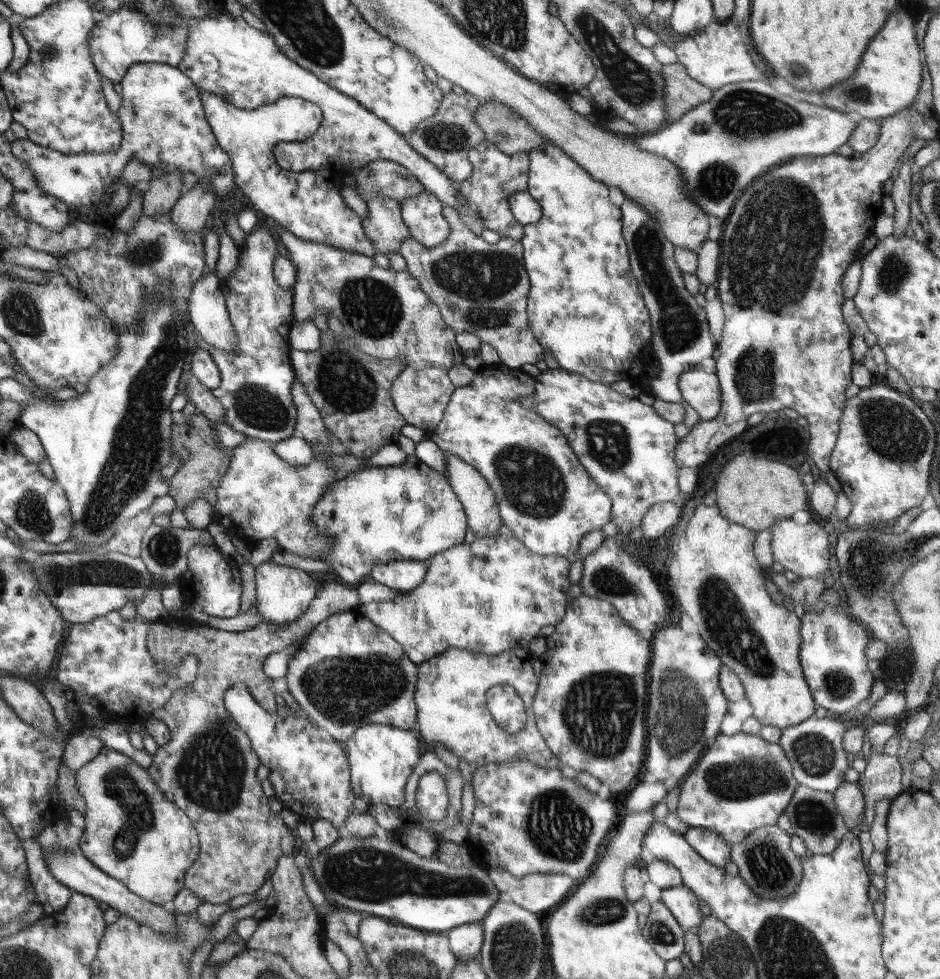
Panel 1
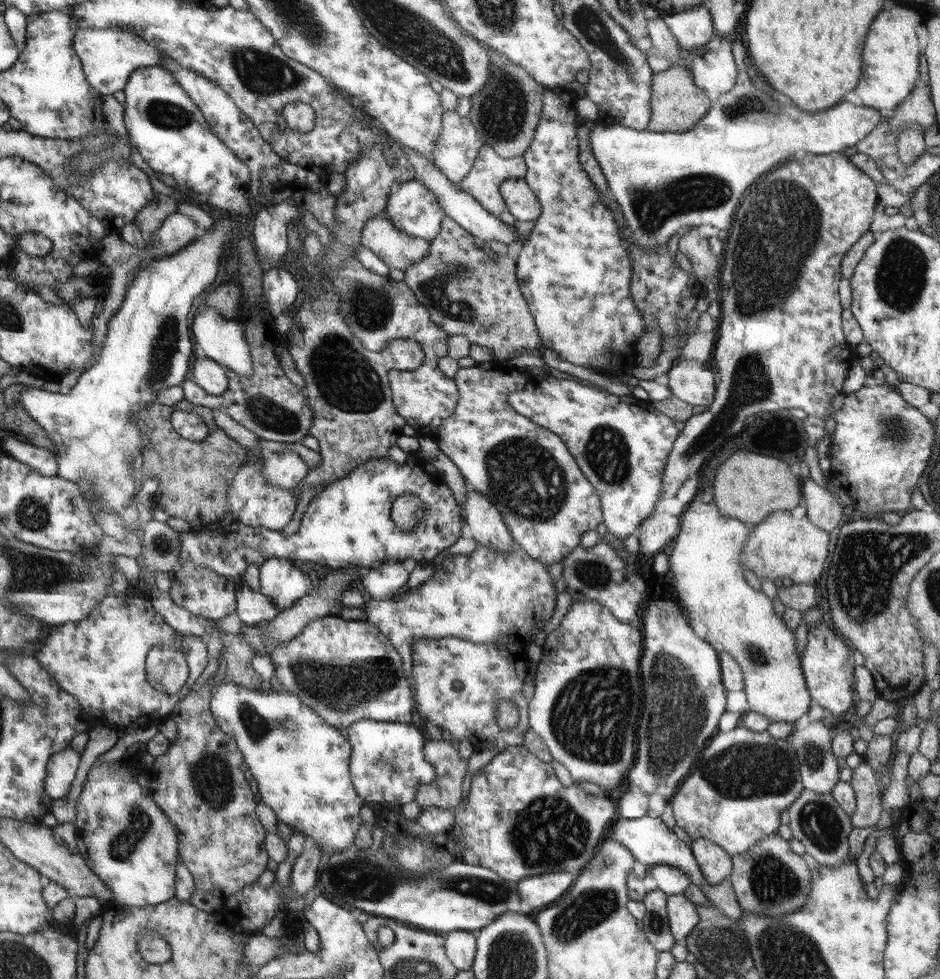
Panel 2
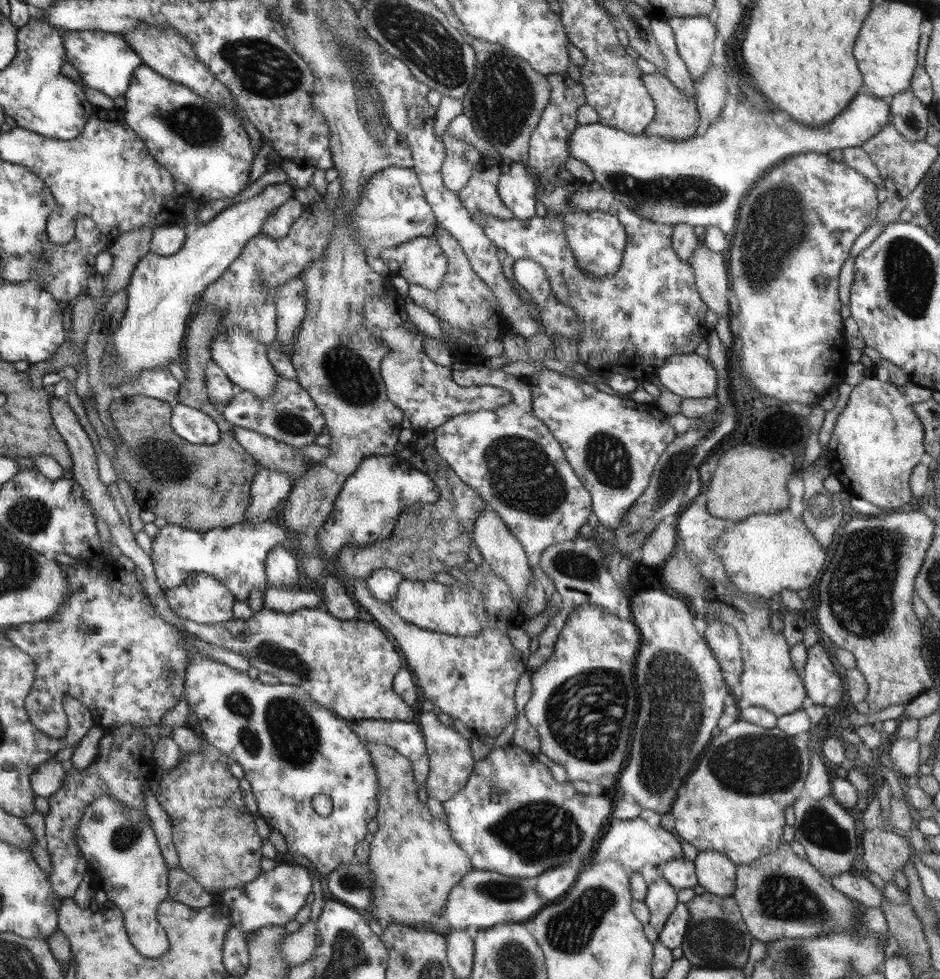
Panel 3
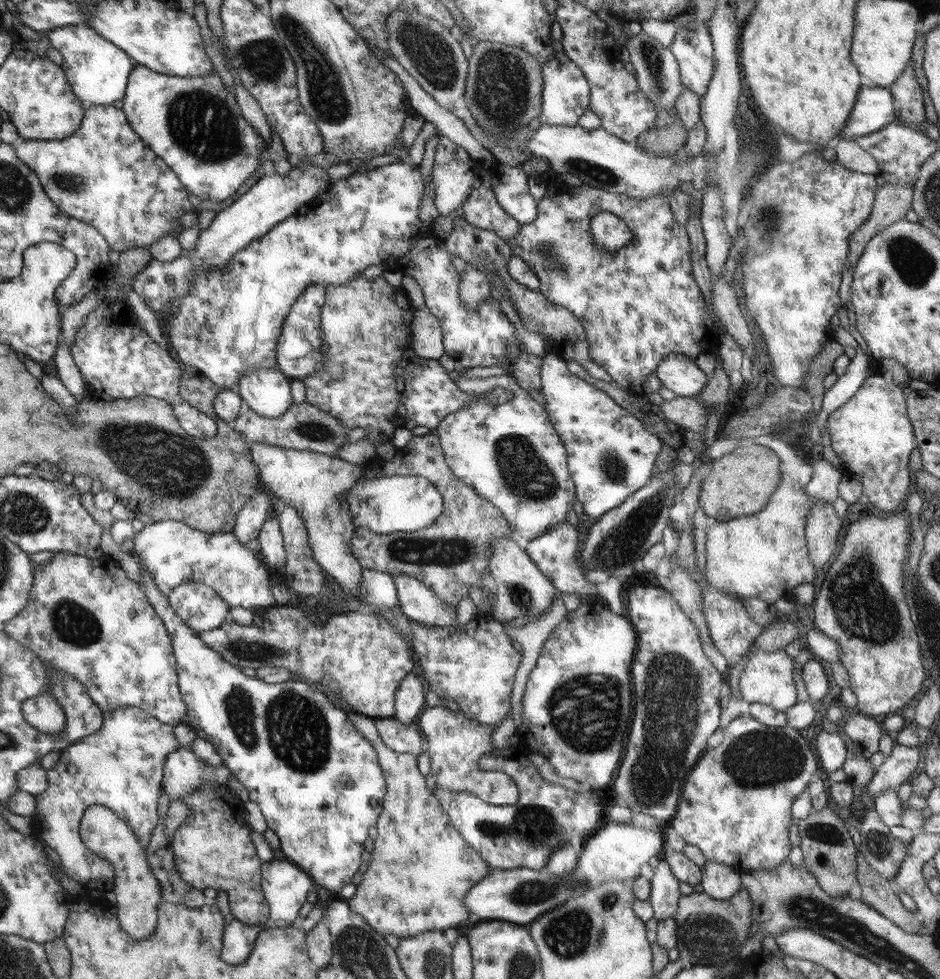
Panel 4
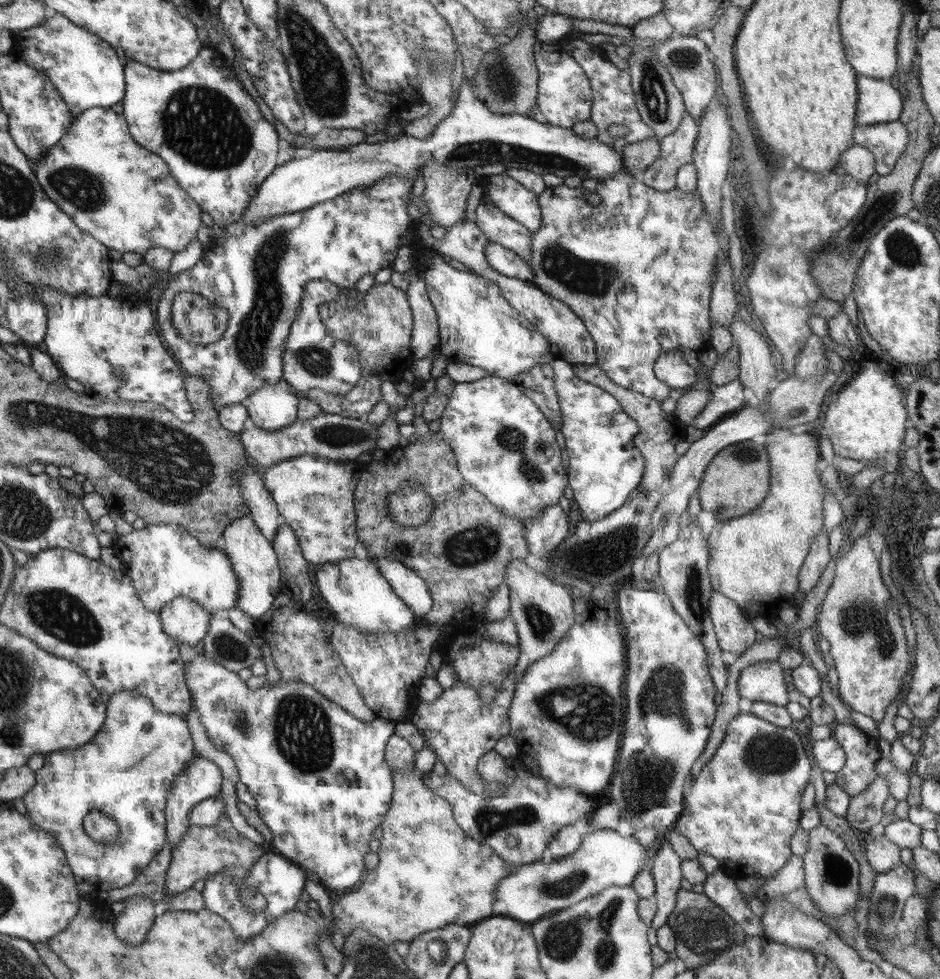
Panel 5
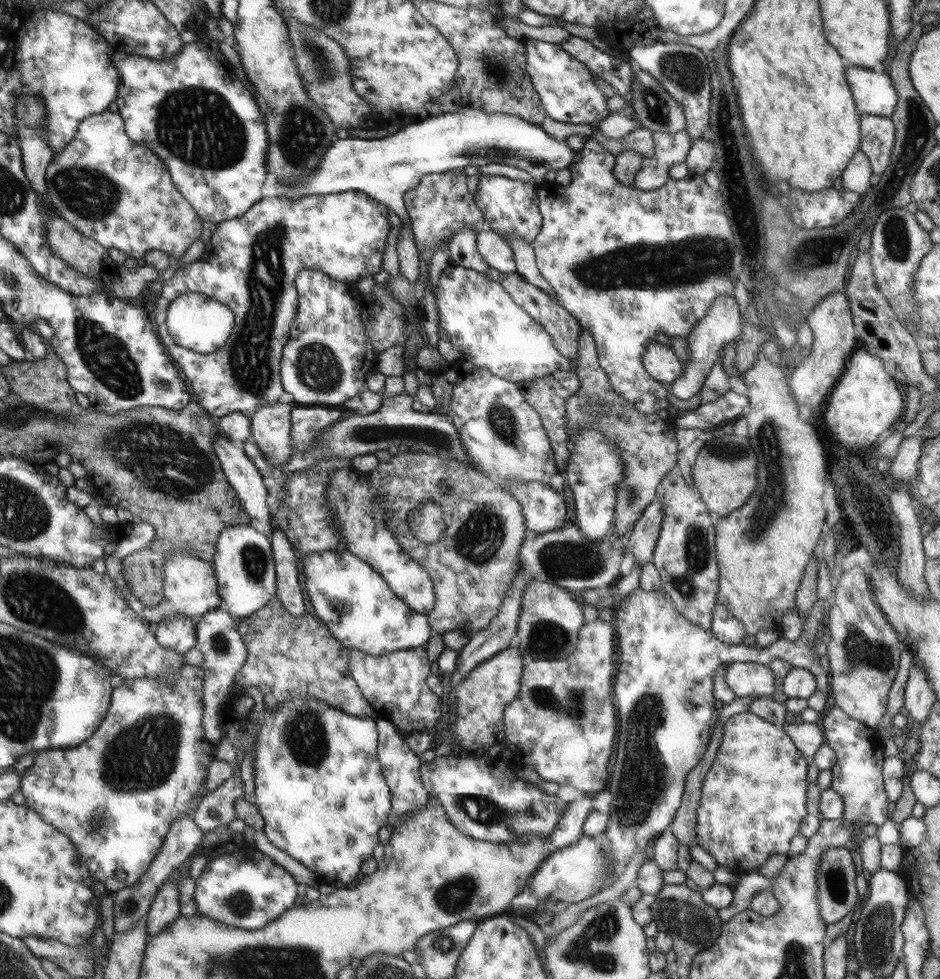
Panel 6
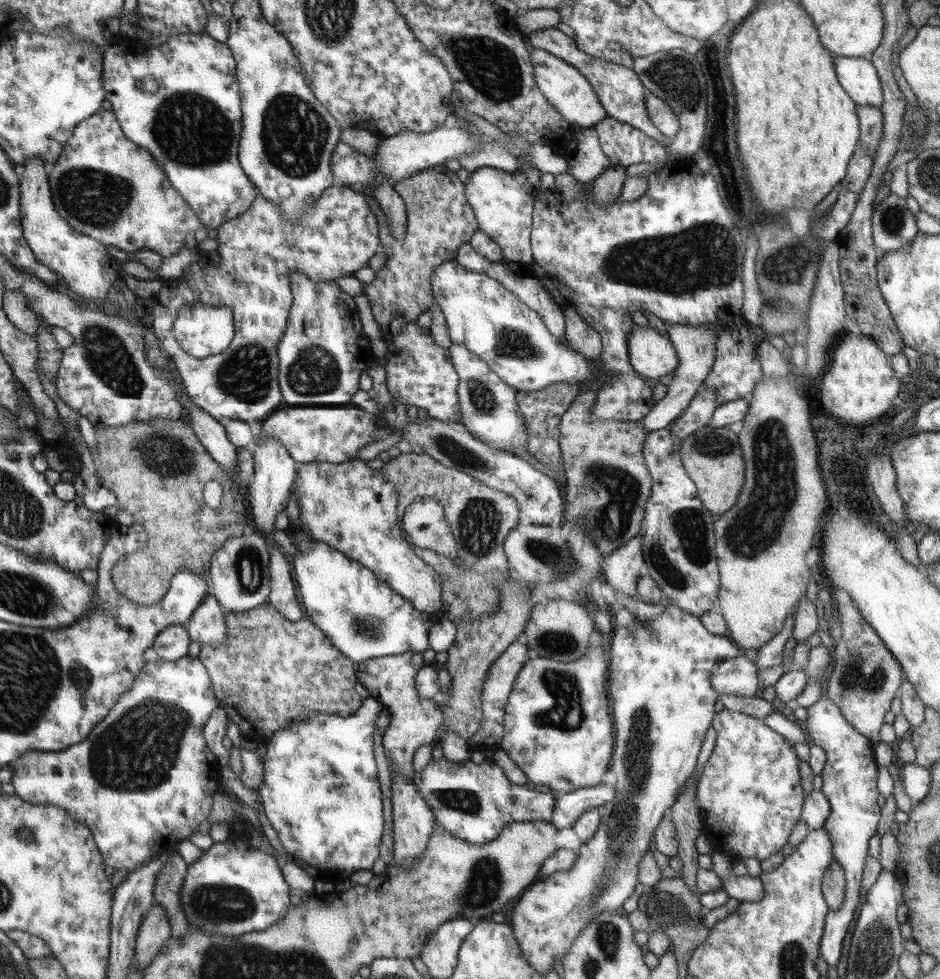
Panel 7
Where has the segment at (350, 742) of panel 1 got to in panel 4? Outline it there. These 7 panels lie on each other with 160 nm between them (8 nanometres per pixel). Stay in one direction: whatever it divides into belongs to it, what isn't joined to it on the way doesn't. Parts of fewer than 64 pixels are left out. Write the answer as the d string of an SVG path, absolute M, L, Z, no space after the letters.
M395 718L376 719L376 722L384 744L394 752L412 753L416 756L424 752L426 740L418 725L411 722L402 724Z

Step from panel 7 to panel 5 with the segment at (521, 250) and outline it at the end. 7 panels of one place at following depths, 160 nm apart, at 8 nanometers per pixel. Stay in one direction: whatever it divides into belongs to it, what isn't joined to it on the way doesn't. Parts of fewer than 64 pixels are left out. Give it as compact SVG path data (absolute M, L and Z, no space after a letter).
M505 172L490 175L486 194L504 215L523 224L531 233L541 227L541 210L537 194Z

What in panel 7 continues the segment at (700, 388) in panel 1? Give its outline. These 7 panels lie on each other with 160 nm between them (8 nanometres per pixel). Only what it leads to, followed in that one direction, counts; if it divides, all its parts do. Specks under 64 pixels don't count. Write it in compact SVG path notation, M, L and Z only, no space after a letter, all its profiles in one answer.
M640 325L633 326L627 340L627 350L628 355L630 355L629 363L632 368L641 376L646 376L646 378L658 379L670 375L679 365L676 350L670 339L650 325L647 328Z

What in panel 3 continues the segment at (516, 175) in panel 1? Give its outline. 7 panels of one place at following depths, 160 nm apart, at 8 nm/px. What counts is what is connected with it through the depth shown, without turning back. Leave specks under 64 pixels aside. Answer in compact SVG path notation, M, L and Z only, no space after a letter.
M499 156L482 157L472 171L468 184L459 192L459 199L472 216L482 213L486 217L510 220L513 213L504 205L497 191L501 168L506 160Z

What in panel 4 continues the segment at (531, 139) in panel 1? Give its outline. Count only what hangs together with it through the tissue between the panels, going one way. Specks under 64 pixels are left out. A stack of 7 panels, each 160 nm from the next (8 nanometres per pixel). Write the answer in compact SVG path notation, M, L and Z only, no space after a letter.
M500 42L474 44L465 82L466 106L484 133L502 142L502 149L508 149L506 144L515 128L540 116L543 86L541 64L526 49Z

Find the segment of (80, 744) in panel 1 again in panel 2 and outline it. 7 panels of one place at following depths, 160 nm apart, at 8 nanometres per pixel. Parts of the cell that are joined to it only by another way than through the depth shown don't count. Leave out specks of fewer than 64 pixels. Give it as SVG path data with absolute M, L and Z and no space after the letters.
M70 746L51 755L51 760L47 764L47 778L43 784L50 798L62 799L68 794L72 780L76 776L80 757L81 754Z

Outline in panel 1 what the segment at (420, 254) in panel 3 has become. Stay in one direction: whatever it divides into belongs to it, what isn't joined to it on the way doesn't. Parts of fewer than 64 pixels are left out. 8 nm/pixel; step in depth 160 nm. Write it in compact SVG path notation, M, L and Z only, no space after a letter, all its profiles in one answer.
M375 194L368 204L368 218L363 227L367 237L382 254L398 250L403 240L411 237L409 228L402 221L400 202L383 194Z

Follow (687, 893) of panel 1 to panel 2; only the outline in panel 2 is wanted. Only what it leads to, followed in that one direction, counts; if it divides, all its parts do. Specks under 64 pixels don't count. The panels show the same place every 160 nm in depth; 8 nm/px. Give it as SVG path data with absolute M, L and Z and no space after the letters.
M683 893L667 895L667 919L674 942L686 944L689 932L699 923L696 907Z

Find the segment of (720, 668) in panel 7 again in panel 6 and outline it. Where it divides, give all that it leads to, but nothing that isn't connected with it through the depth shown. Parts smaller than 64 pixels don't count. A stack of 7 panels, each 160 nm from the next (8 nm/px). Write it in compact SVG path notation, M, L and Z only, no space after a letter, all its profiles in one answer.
M730 663L726 665L725 683L736 697L771 698L776 677L768 665L758 663Z

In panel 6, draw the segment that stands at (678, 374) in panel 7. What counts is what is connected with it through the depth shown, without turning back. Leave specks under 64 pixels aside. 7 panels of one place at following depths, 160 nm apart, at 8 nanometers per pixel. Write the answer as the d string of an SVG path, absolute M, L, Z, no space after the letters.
M729 294L718 296L714 304L708 309L706 316L699 320L696 326L690 330L686 339L688 351L690 351L690 359L683 362L682 376L671 382L672 388L670 388L669 392L680 400L690 400L690 398L699 394L706 376L708 376L710 369L718 359L718 353L742 334L743 323L743 316L737 300Z

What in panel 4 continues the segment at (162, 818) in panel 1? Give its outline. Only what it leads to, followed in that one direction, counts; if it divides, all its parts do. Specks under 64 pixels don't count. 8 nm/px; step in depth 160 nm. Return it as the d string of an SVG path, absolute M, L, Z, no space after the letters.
M92 805L87 808L79 824L79 833L82 840L88 844L88 848L98 856L108 859L115 868L116 879L111 897L119 908L119 919L123 929L136 940L150 938L158 929L159 904L164 900L160 883L146 861L146 848L140 844L131 825L110 808Z

